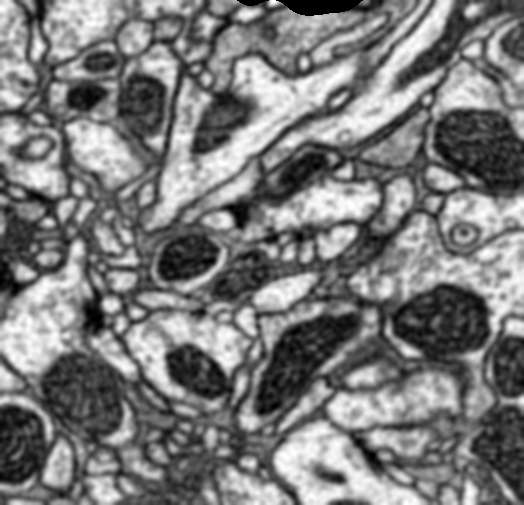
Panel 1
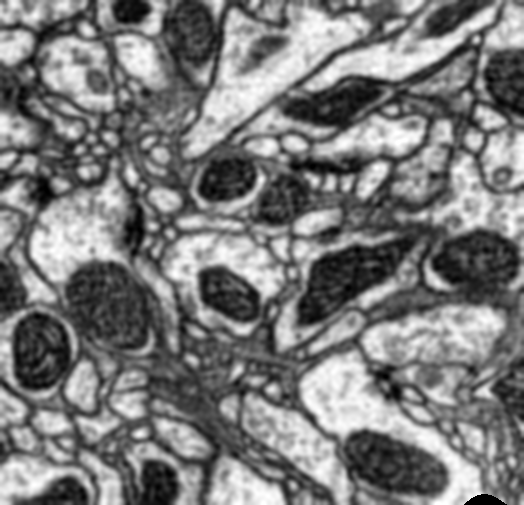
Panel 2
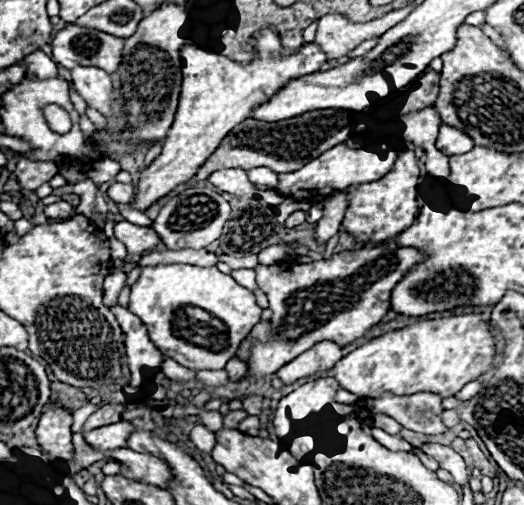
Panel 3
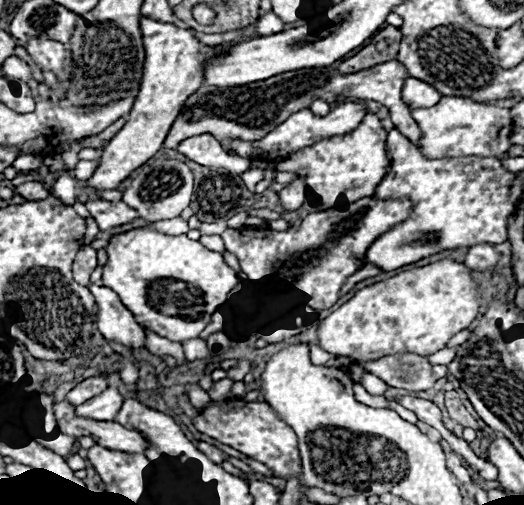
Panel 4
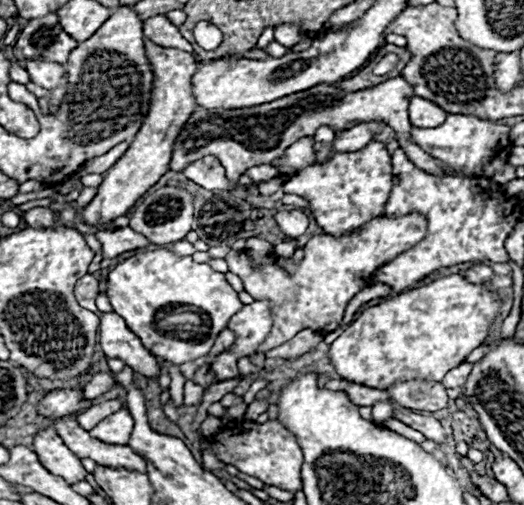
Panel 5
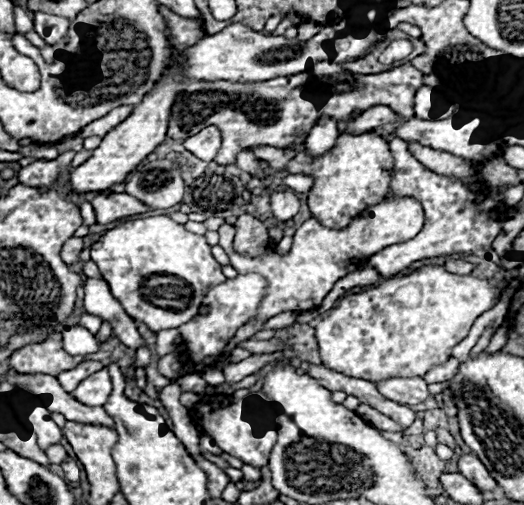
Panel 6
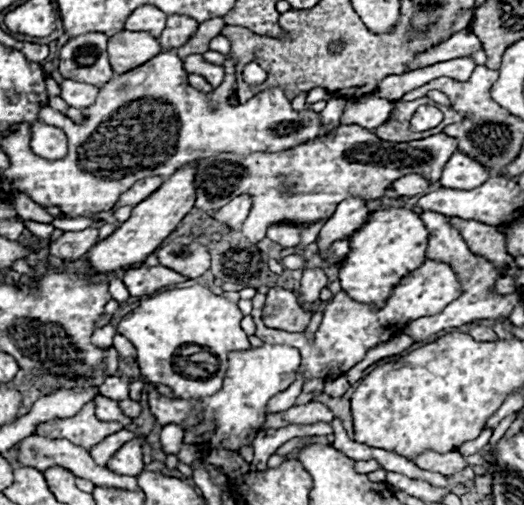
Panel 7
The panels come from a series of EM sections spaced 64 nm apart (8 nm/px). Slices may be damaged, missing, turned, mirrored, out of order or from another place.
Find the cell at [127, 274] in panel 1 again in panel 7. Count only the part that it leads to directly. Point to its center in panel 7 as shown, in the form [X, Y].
[143, 282]

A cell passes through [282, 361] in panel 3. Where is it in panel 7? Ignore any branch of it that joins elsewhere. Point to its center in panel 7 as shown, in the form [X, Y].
[348, 331]

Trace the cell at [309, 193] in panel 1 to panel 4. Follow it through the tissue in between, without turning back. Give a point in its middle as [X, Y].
[298, 131]

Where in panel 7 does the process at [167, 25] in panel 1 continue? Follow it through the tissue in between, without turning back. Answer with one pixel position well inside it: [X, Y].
[180, 28]

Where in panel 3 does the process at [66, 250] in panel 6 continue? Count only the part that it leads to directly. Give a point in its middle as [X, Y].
[114, 284]

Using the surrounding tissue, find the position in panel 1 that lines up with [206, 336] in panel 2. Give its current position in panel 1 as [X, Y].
[177, 415]

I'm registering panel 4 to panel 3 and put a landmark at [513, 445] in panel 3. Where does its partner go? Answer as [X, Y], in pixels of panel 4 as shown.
[494, 395]

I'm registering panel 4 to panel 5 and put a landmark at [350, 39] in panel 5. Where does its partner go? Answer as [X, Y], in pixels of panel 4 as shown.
[347, 17]

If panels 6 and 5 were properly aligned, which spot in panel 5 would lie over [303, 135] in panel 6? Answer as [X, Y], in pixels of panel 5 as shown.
[303, 154]

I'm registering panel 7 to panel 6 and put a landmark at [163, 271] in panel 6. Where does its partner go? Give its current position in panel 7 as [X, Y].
[193, 341]

